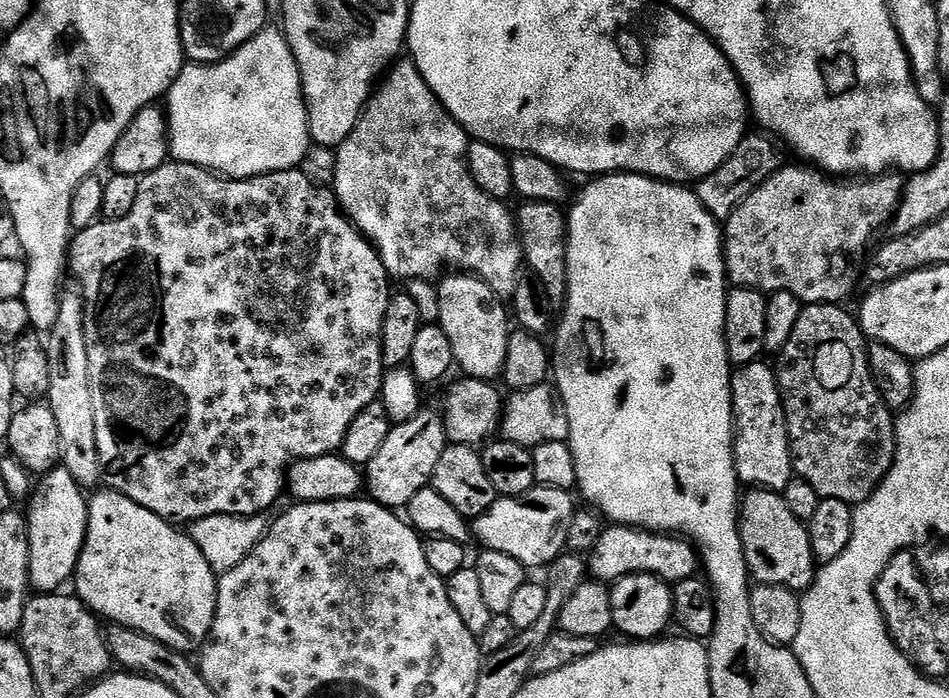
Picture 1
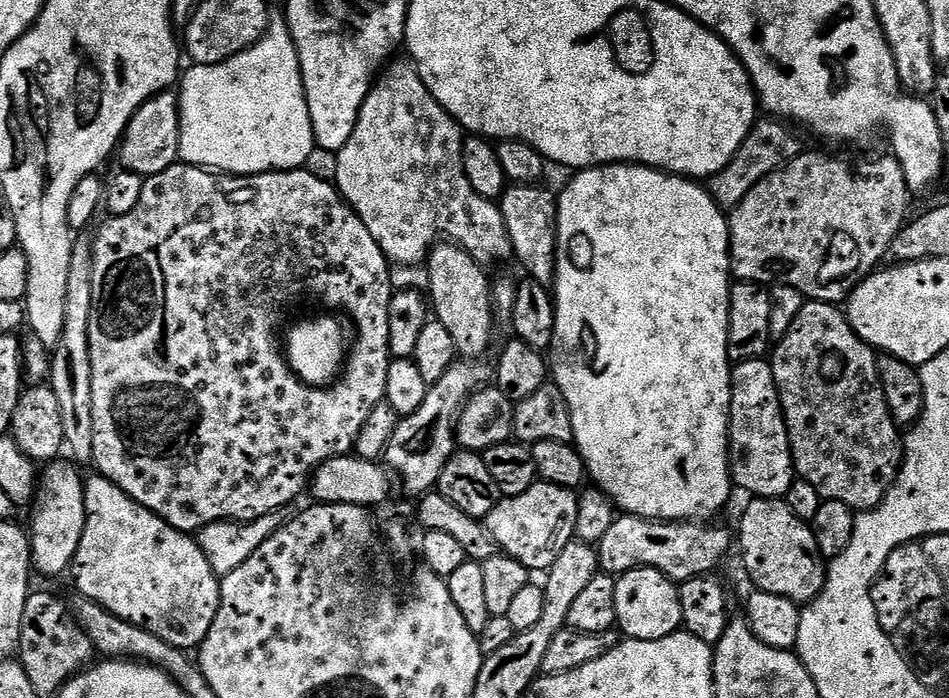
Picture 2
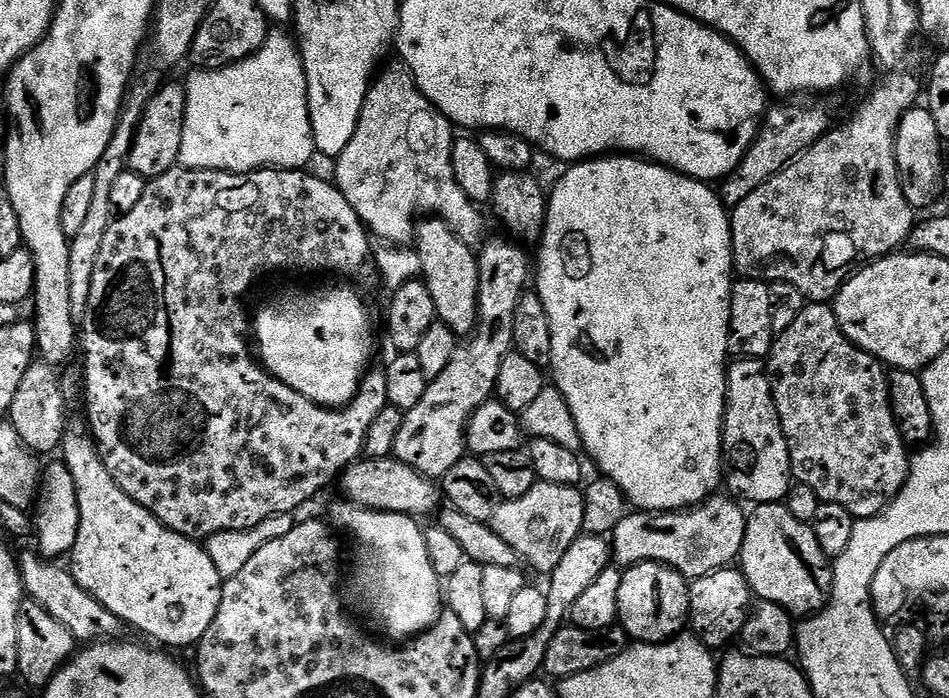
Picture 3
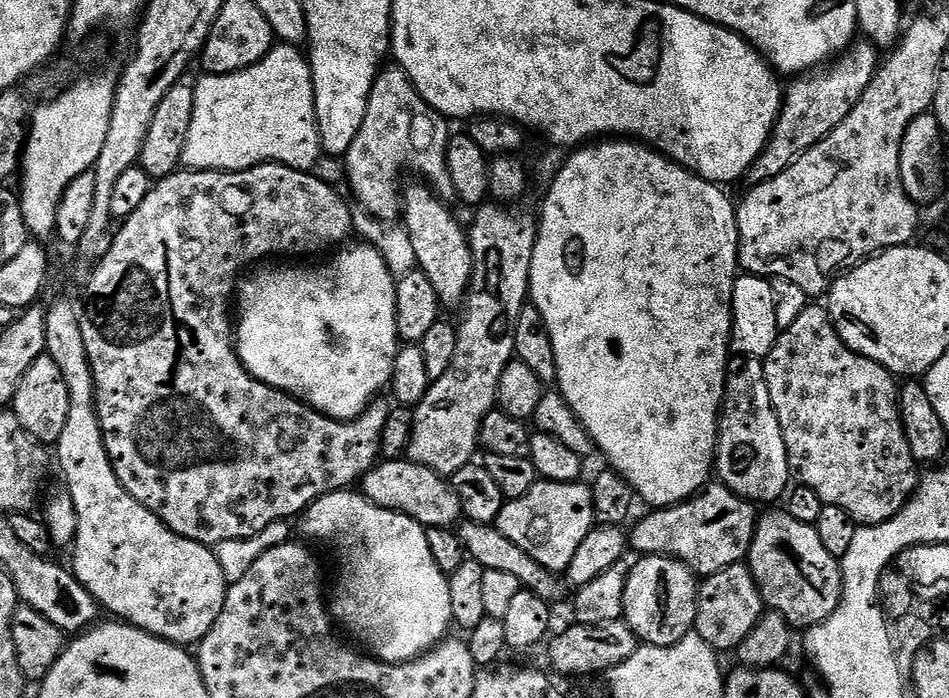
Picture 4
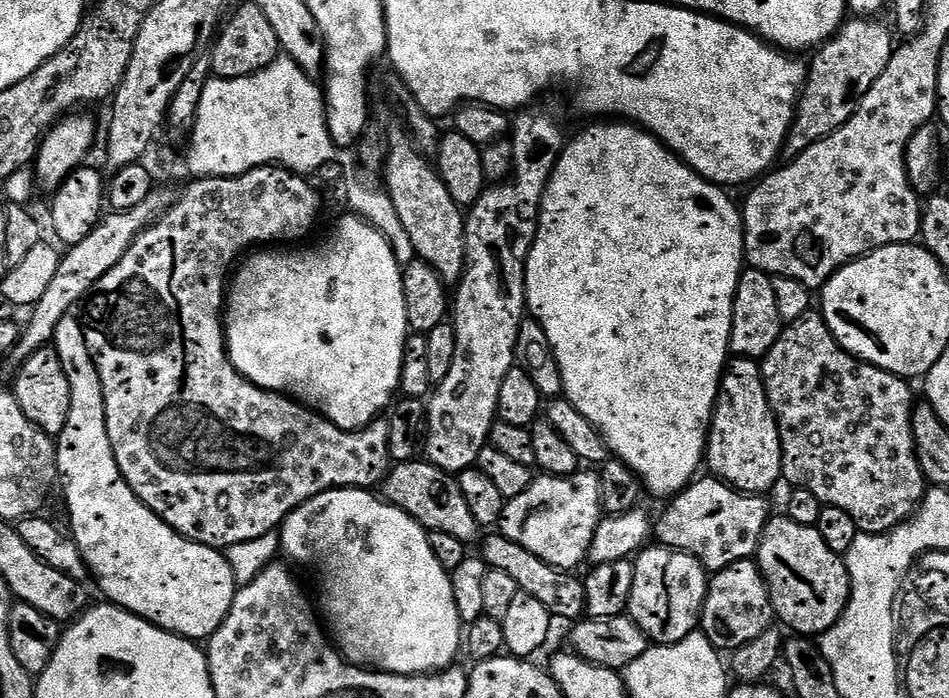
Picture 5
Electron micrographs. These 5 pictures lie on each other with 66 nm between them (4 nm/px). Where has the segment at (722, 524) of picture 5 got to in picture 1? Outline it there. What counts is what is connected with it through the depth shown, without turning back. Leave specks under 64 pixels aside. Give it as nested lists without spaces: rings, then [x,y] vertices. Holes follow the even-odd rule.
[[[623,526],[605,527],[590,553],[591,579],[601,582],[615,582],[639,572],[669,582],[685,580],[697,575],[697,549],[687,539],[676,534],[649,532],[642,528]]]

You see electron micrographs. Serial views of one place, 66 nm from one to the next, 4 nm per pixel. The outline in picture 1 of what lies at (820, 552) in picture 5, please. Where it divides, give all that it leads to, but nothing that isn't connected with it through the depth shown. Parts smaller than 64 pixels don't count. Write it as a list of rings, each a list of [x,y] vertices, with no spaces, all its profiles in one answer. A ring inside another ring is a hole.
[[[765,488],[745,491],[738,509],[738,523],[748,574],[756,584],[786,586],[797,594],[803,593],[812,585],[818,561],[812,553],[807,523],[794,518],[781,493]]]

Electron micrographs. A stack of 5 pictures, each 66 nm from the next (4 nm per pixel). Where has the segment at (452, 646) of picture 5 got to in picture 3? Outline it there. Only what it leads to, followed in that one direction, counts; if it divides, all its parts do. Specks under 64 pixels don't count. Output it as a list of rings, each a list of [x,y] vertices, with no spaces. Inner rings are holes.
[[[347,502],[339,503],[332,508],[331,523],[341,524],[346,531],[352,532],[352,540],[356,543],[356,592],[365,610],[372,615],[373,622],[384,628],[385,634],[393,636],[396,642],[404,642],[427,632],[440,619],[442,581],[434,574],[434,566],[430,566],[430,558],[426,555],[424,528],[416,525],[419,523],[410,516],[393,512],[371,512]]]

